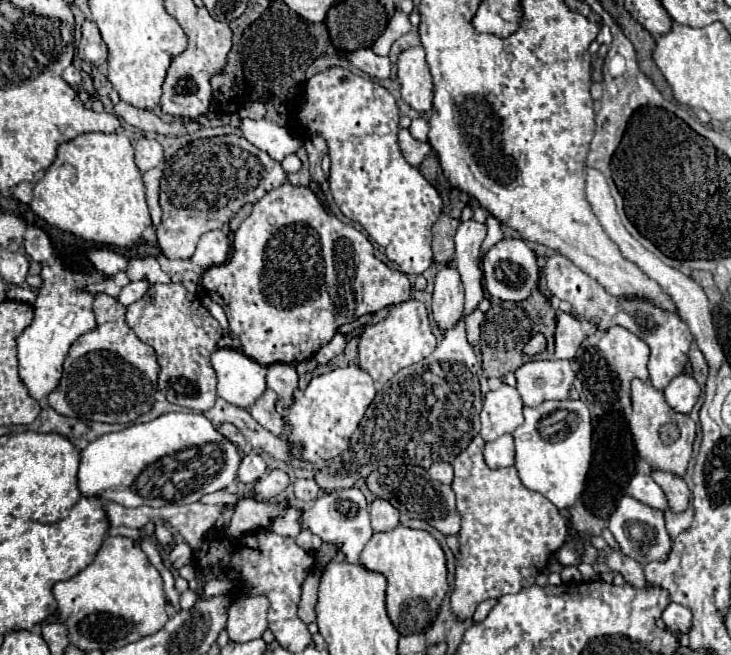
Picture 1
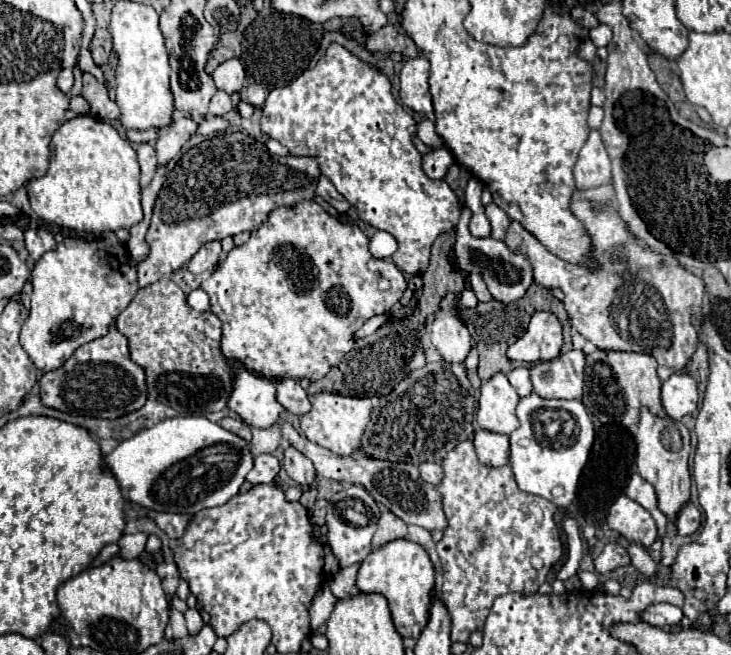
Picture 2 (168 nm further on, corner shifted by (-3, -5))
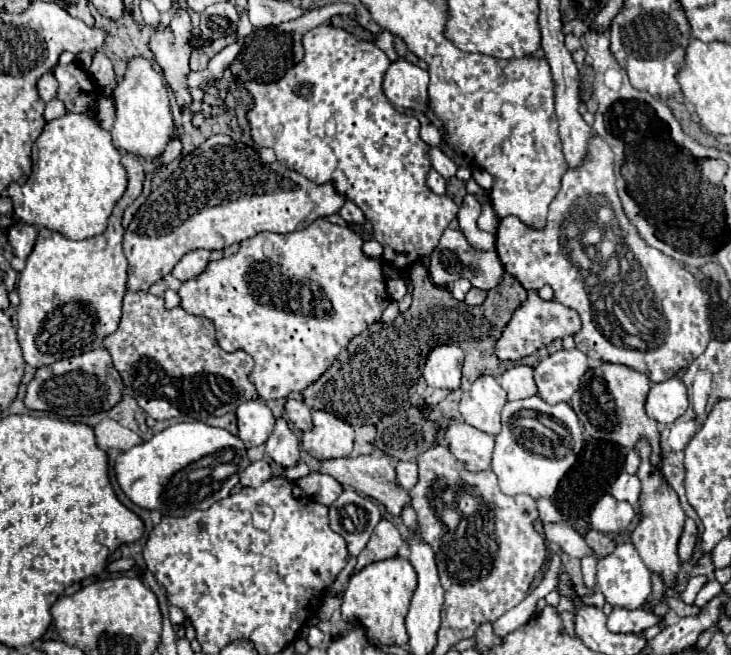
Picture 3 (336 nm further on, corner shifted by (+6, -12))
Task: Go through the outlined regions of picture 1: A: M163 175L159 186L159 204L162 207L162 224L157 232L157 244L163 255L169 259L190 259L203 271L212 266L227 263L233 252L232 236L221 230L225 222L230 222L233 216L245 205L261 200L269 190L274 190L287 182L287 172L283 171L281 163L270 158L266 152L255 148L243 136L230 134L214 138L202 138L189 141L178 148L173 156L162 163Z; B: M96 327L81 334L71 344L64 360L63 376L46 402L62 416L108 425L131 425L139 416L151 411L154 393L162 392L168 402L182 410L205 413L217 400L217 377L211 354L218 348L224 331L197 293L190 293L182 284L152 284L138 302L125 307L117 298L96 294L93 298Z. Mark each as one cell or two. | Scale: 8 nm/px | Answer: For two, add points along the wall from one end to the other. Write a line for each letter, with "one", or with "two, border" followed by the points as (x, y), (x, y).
A: two, border (220, 229), (216, 228), (206, 231), (198, 239), (191, 258)
B: two, border (126, 307), (125, 322), (135, 335), (155, 352), (160, 368), (157, 377), (159, 389)

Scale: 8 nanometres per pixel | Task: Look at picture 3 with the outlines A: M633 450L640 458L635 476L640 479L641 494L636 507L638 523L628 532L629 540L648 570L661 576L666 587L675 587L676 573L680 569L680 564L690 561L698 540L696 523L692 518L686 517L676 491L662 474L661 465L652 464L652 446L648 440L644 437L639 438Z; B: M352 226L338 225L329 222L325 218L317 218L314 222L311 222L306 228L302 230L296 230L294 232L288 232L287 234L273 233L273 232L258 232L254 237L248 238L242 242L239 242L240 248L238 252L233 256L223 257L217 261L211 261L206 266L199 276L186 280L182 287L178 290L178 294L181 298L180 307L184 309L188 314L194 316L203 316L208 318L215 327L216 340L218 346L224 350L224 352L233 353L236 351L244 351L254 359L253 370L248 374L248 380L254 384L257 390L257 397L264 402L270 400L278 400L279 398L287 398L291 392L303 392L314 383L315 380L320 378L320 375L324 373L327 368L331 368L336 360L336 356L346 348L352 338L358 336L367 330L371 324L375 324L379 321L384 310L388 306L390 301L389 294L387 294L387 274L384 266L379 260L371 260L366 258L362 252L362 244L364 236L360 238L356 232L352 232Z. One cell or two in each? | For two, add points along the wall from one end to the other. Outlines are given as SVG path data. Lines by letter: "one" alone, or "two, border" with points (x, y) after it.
A: two, border (686, 517), (676, 545), (681, 562)
B: one

